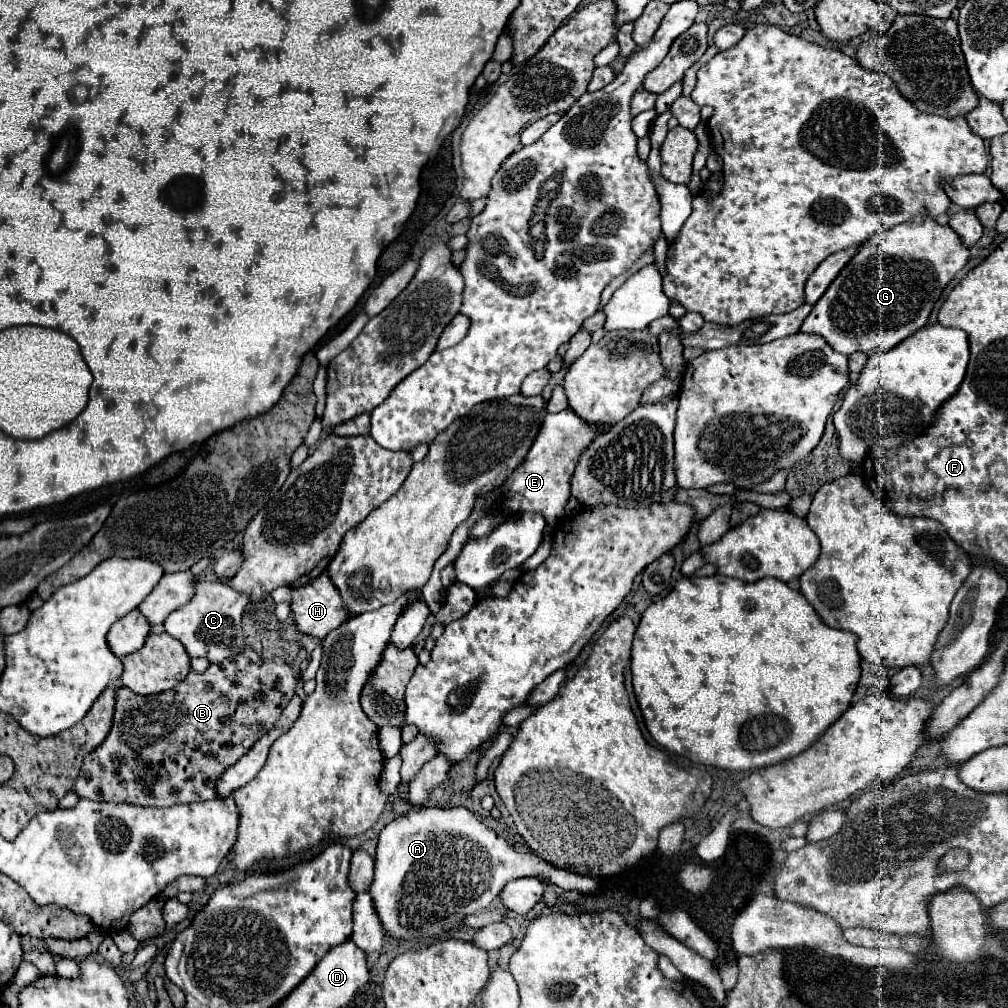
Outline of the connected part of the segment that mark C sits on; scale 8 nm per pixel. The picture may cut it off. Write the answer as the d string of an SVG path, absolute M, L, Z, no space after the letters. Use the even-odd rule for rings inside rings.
M196 581L196 595L190 603L170 613L164 621L168 635L178 639L190 657L204 657L210 663L220 663L230 659L230 655L240 653L246 647L242 629L242 611L248 605L246 595L236 593L226 583L216 581Z

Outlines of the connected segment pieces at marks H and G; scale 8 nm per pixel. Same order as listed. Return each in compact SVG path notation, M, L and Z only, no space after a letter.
M318 575L312 583L292 591L292 613L298 629L318 639L348 619L348 609L328 575Z
M914 217L908 223L880 231L868 239L868 243L860 245L852 261L812 307L800 331L822 335L844 355L856 351L890 351L926 325L948 279L952 279L966 261L968 249L960 237L948 225L942 227L930 217Z

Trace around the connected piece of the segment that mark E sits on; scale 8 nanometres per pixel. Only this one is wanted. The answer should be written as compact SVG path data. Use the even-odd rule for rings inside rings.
M572 409L548 413L534 445L528 451L526 461L500 487L502 511L508 515L536 511L544 515L550 527L556 527L556 523L564 517L564 507L572 495L572 471L576 469L584 447L588 447L588 443L592 443L592 439L598 435L600 433L596 427L588 427L588 423L584 423L584 419L580 419L580 415L576 415Z

